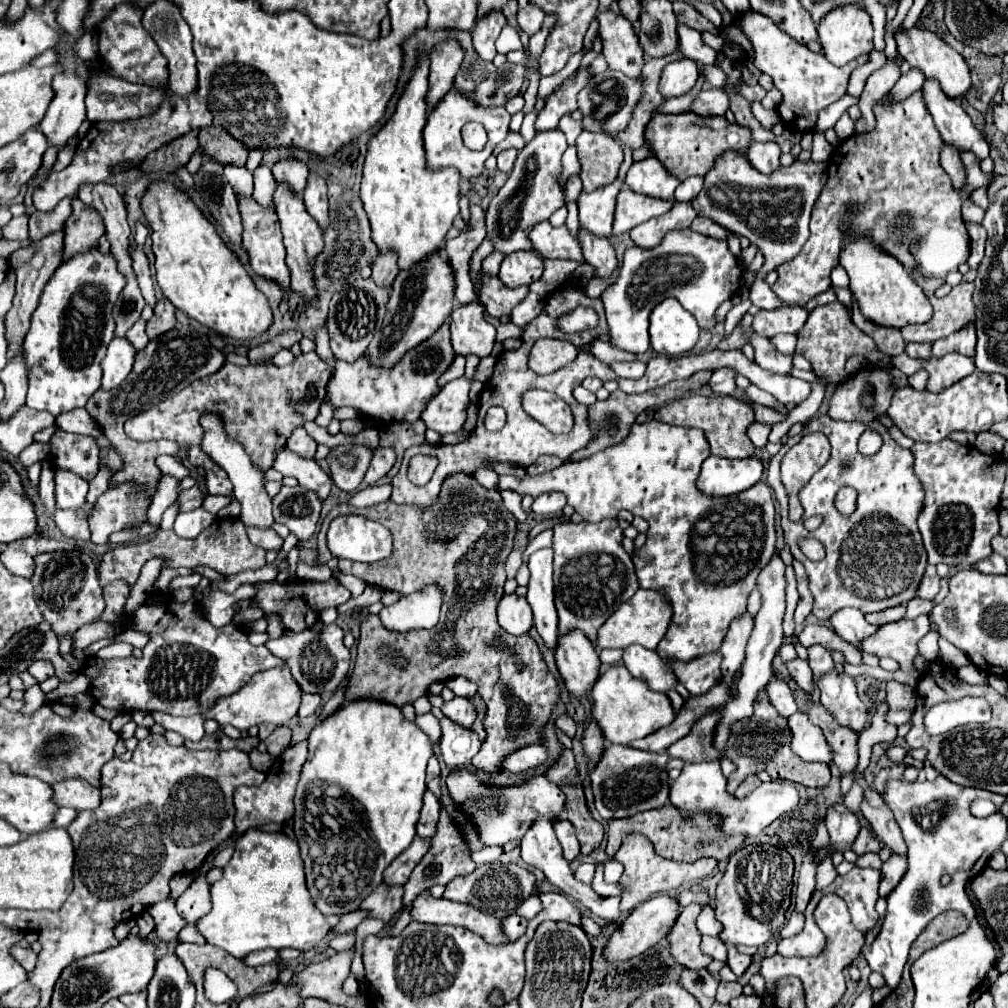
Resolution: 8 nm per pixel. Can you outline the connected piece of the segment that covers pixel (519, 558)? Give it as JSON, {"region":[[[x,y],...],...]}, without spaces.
{"region":[[[513,549],[506,559],[505,571],[507,578],[515,578],[518,569],[523,563],[523,550]]]}

